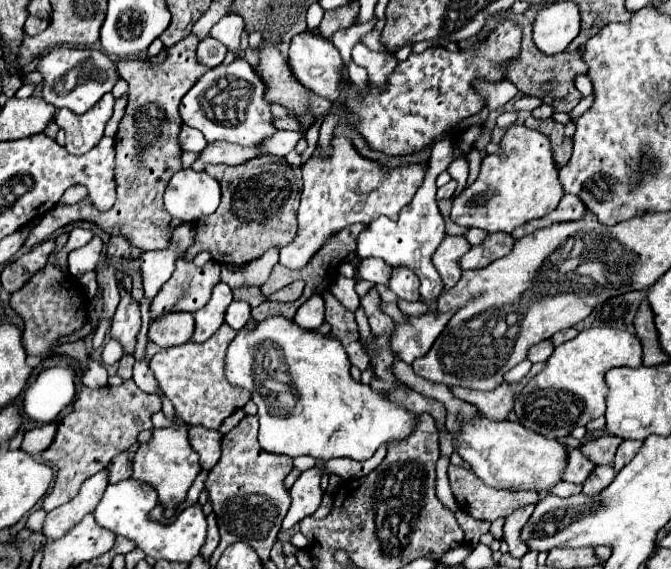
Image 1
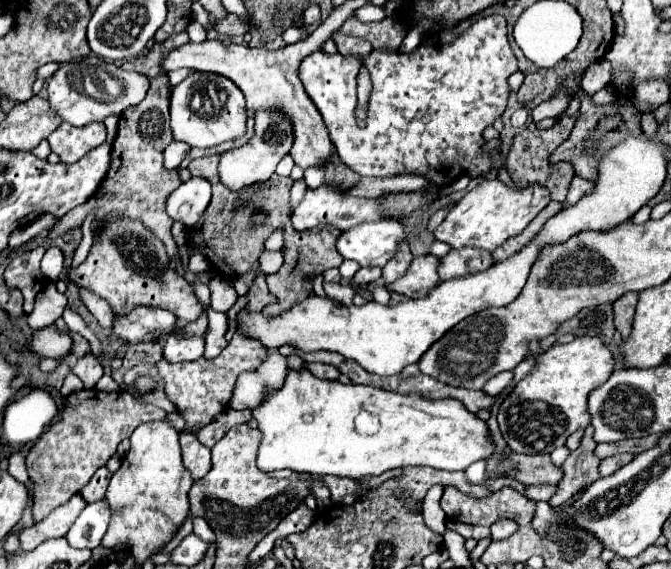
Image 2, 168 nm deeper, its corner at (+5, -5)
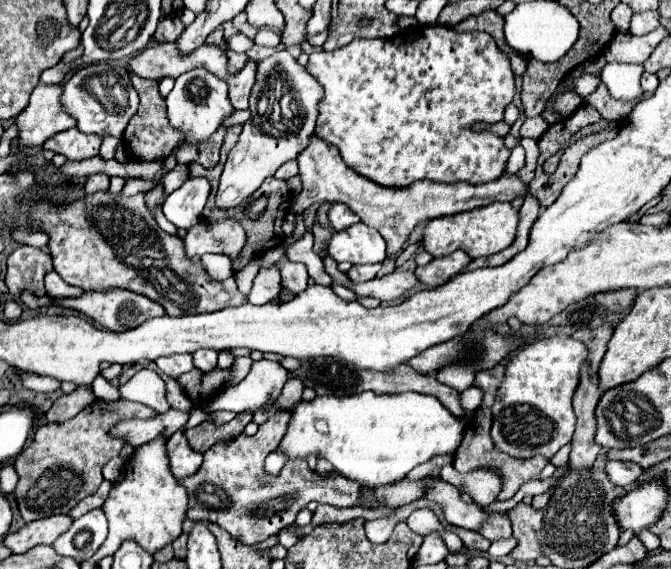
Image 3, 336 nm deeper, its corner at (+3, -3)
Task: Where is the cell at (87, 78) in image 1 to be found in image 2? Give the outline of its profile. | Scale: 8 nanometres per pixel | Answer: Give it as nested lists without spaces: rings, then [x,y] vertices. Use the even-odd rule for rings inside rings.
[[[88,56],[60,64],[60,68],[48,80],[48,102],[64,122],[72,126],[86,126],[90,122],[102,122],[110,114],[120,116],[126,106],[142,102],[148,84],[150,82],[138,72],[126,72],[98,56]]]

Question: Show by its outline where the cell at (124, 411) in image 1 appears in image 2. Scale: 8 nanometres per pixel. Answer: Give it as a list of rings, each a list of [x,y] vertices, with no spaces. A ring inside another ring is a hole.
[[[96,388],[92,390],[80,390],[80,392],[74,392],[70,396],[66,396],[66,404],[62,408],[62,418],[58,424],[52,424],[28,450],[28,456],[26,456],[26,464],[28,464],[28,474],[30,478],[36,482],[36,488],[34,488],[34,508],[32,508],[32,514],[34,514],[34,520],[40,522],[44,520],[54,508],[66,504],[70,500],[70,496],[74,492],[80,492],[86,482],[90,482],[92,474],[104,466],[114,454],[116,454],[116,448],[118,444],[124,440],[124,438],[130,438],[130,434],[134,432],[136,426],[144,424],[144,422],[156,422],[156,420],[162,420],[166,416],[166,412],[158,406],[152,406],[152,404],[140,404],[136,402],[128,392],[100,392]]]

